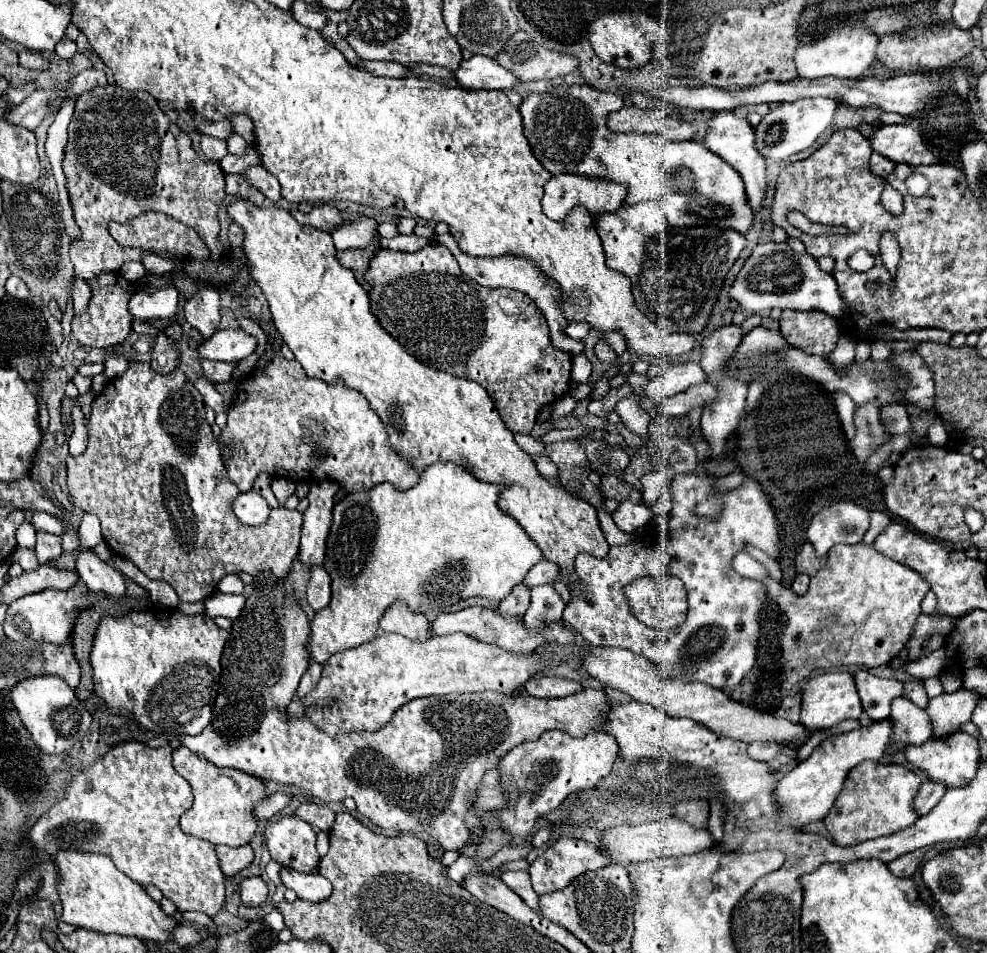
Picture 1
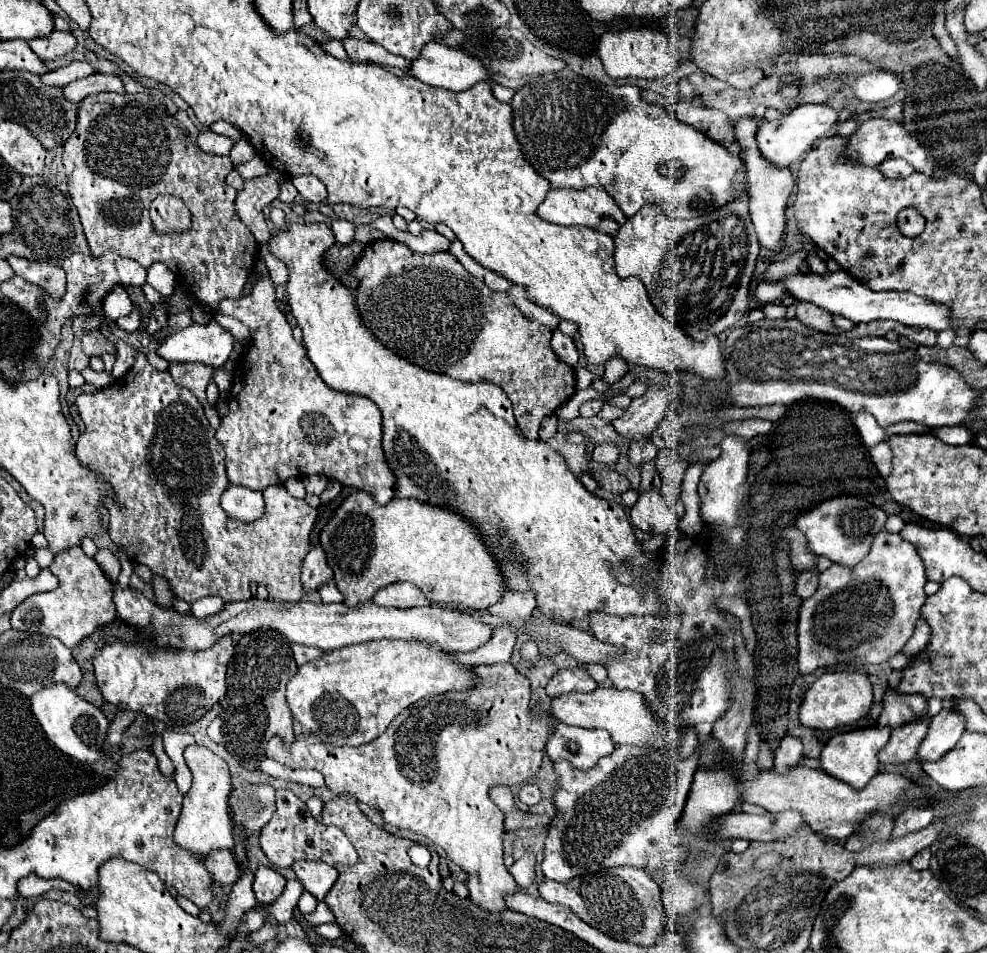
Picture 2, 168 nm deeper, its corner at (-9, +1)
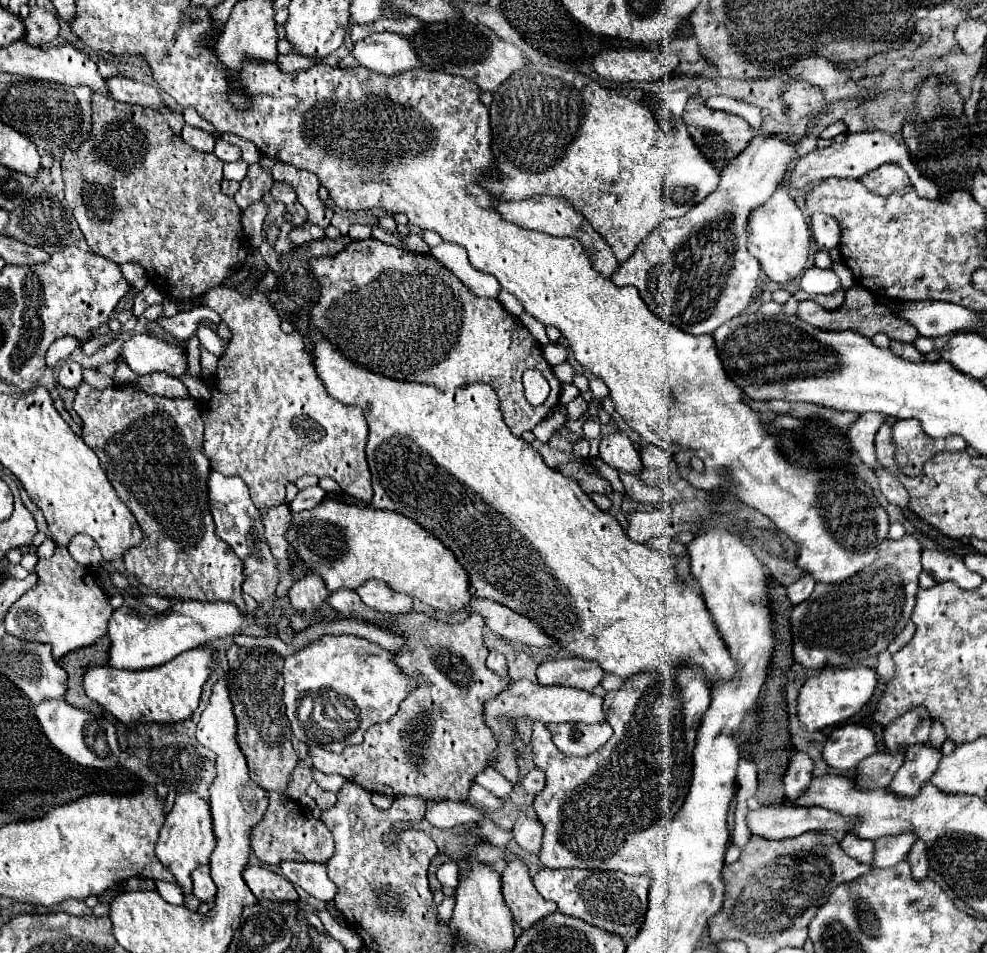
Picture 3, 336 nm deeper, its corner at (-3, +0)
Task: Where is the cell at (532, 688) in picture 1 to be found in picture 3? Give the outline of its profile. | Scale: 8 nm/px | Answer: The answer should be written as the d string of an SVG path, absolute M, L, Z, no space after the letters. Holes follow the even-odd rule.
M568 656L562 660L546 660L538 666L538 684L542 686L572 686L592 692L602 680L602 668L598 662Z

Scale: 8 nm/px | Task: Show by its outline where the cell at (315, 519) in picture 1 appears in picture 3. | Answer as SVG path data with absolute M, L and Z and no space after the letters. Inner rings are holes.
M308 570L306 576L288 592L290 603L298 612L312 612L320 608L328 596L330 592L326 590L326 584L318 578L318 574L314 574L314 570Z

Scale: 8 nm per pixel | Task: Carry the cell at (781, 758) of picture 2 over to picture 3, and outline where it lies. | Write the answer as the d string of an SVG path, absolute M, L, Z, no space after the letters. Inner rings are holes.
M794 752L790 756L790 762L788 762L788 768L782 776L782 784L784 784L784 790L786 790L786 798L788 800L794 800L798 798L810 784L812 780L812 760L806 752Z

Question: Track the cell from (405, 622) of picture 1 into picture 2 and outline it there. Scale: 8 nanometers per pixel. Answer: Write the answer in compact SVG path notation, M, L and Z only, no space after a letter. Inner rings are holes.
M392 583L382 587L372 601L382 607L424 607L430 605L430 601L424 597L424 593L414 583Z

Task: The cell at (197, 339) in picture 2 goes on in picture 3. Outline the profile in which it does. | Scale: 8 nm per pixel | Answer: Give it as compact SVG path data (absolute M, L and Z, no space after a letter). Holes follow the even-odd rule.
M134 334L124 344L122 358L130 370L140 376L152 372L182 376L188 372L186 348L164 338L154 338L152 334Z

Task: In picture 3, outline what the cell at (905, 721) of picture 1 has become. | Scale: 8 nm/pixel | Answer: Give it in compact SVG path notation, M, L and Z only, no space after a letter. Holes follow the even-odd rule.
M898 750L896 754L890 752L874 752L872 756L864 758L862 764L858 764L858 784L860 786L888 786L894 778L896 770L904 762L904 750Z

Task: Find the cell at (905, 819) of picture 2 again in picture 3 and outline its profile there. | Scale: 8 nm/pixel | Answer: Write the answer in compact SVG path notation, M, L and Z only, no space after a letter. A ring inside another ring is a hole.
M910 832L898 834L898 836L878 838L878 840L874 842L874 846L876 846L874 866L878 866L878 868L888 868L888 866L894 866L894 864L902 862L916 840L918 840L918 838L914 838L914 834L910 834Z

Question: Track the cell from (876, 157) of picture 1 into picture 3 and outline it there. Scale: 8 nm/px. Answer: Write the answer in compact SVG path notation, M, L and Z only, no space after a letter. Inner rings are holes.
M882 164L876 170L870 170L860 178L860 182L874 194L888 196L894 190L910 186L906 172L898 164Z

